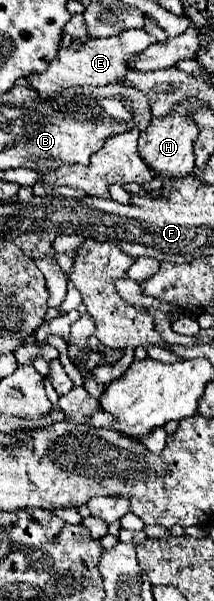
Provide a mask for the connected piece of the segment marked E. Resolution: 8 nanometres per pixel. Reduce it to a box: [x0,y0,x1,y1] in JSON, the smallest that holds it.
[29,30,155,100]

